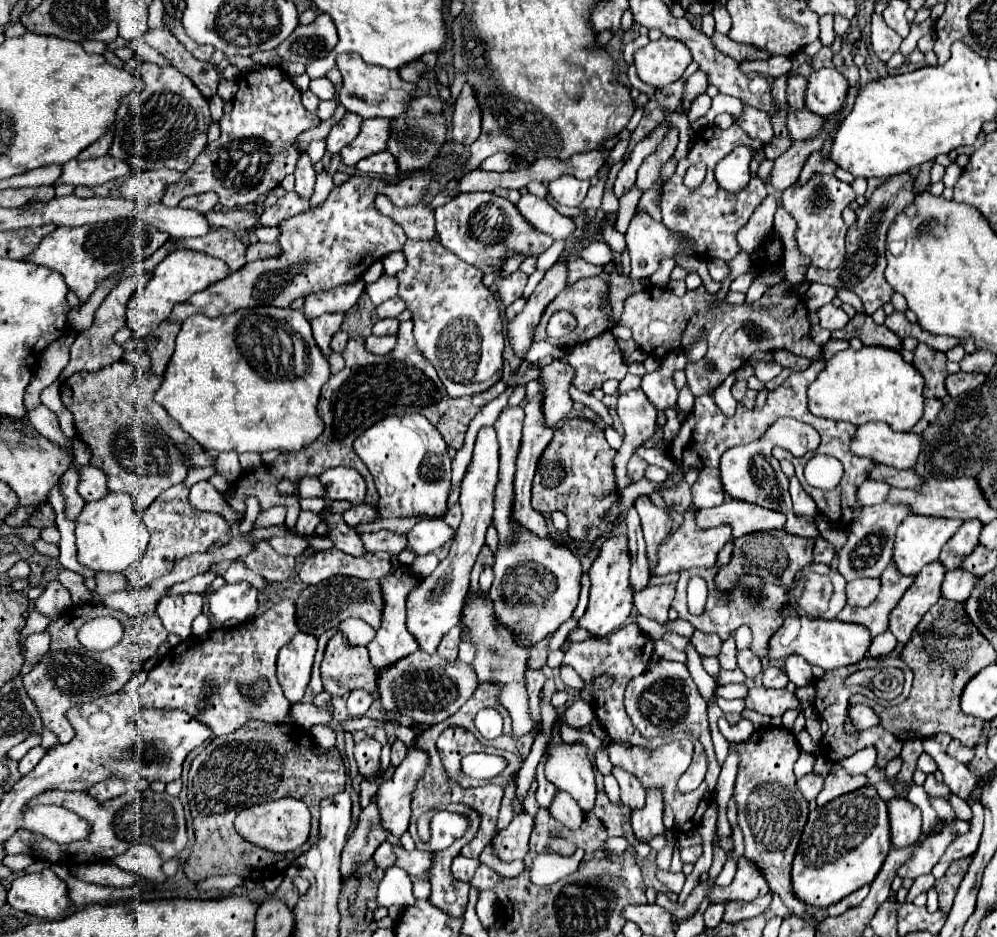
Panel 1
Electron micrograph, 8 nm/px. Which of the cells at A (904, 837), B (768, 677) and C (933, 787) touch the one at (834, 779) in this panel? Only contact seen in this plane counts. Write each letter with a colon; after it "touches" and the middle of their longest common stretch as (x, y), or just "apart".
A: apart
B: apart
C: apart

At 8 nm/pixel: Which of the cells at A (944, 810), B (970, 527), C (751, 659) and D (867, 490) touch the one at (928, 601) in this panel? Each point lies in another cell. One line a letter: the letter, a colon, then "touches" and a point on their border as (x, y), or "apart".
A: apart
B: touches (942, 566)
C: apart
D: apart

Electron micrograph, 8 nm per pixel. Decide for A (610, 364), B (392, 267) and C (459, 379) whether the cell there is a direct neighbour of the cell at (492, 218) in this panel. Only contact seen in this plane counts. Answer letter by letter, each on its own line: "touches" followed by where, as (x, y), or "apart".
A: apart
B: apart
C: touches (457, 256)

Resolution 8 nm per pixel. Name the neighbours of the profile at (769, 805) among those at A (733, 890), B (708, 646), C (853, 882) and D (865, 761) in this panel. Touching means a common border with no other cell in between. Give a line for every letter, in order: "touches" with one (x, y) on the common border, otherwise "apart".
A: touches (758, 870)
B: apart
C: touches (791, 865)
D: apart

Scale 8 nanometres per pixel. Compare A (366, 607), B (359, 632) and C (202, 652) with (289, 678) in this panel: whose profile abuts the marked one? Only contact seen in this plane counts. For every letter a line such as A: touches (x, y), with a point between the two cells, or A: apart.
A: touches (308, 634)
B: apart
C: touches (276, 670)

